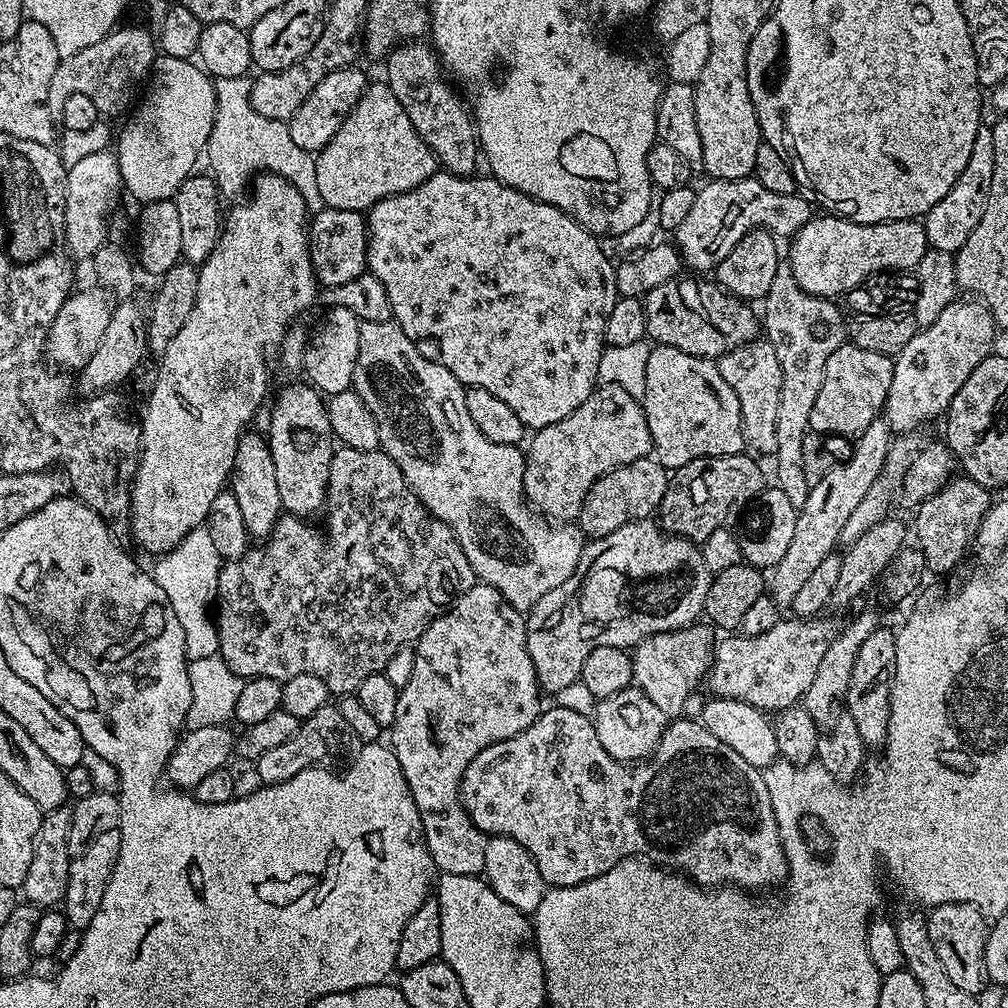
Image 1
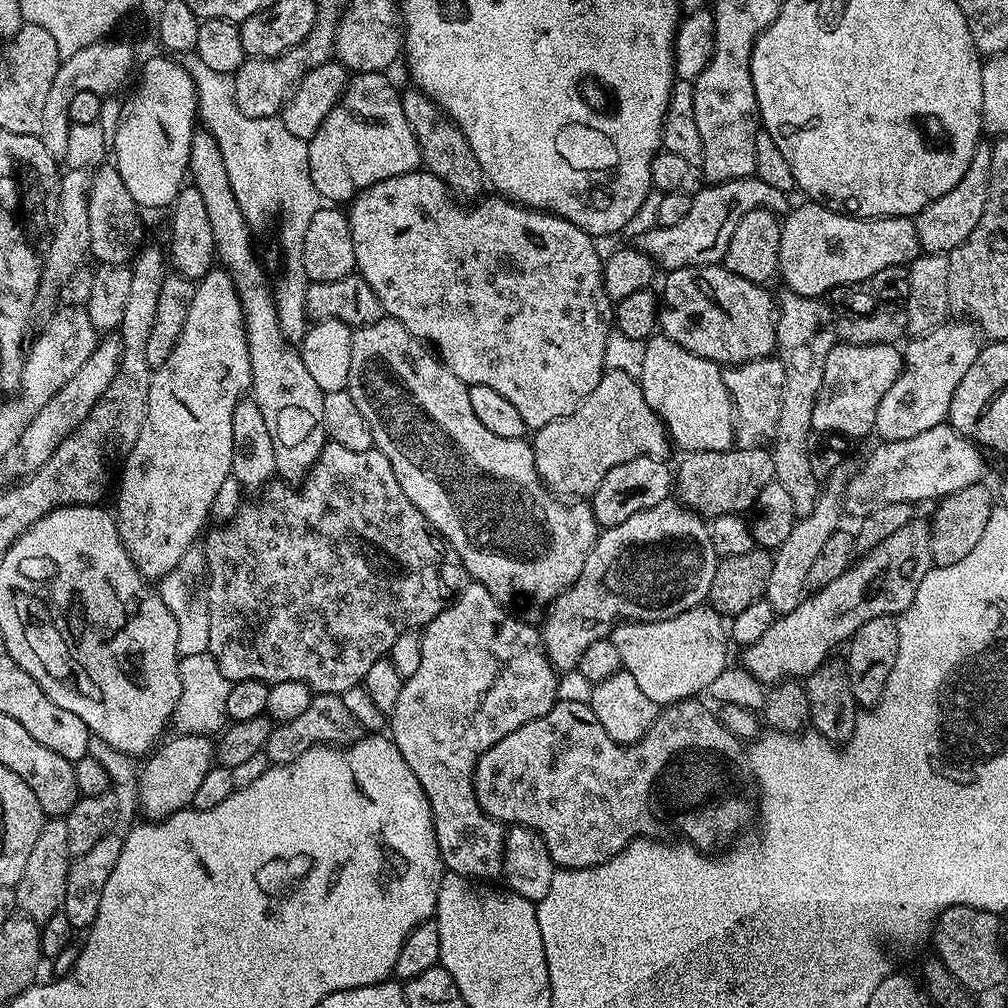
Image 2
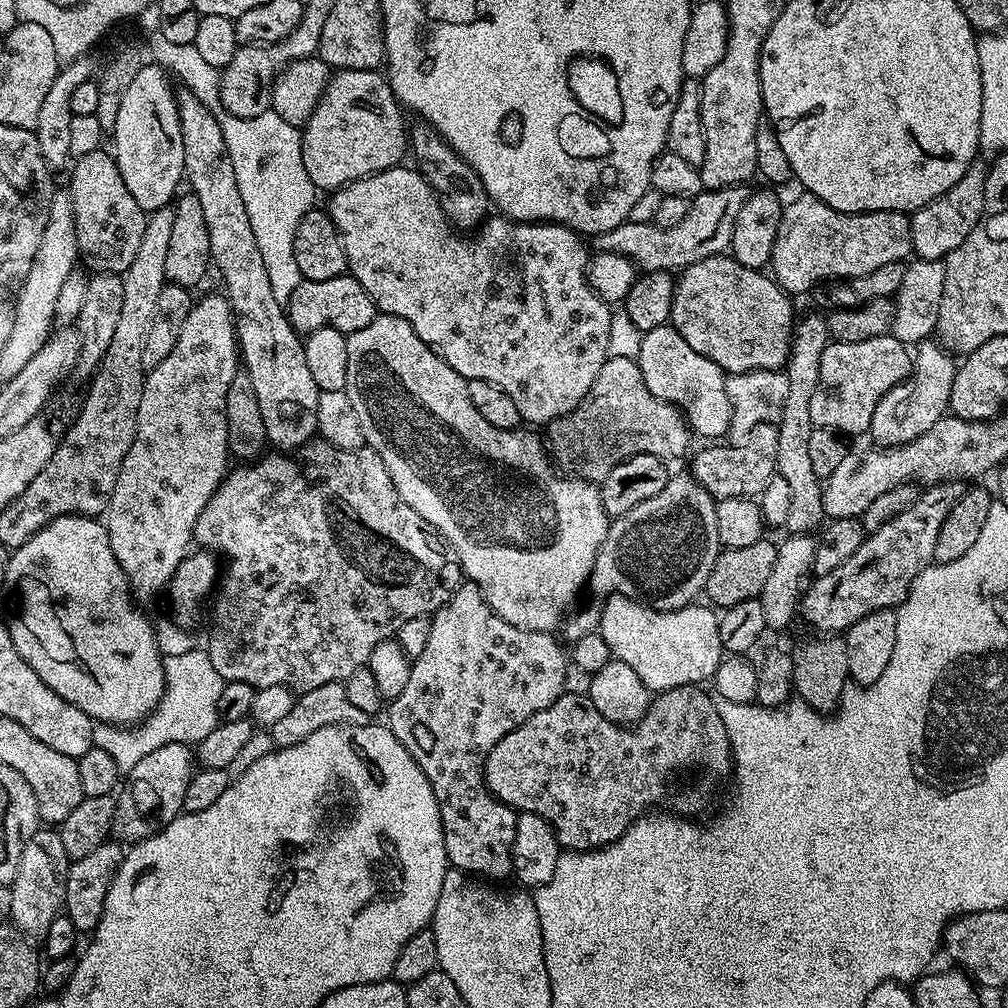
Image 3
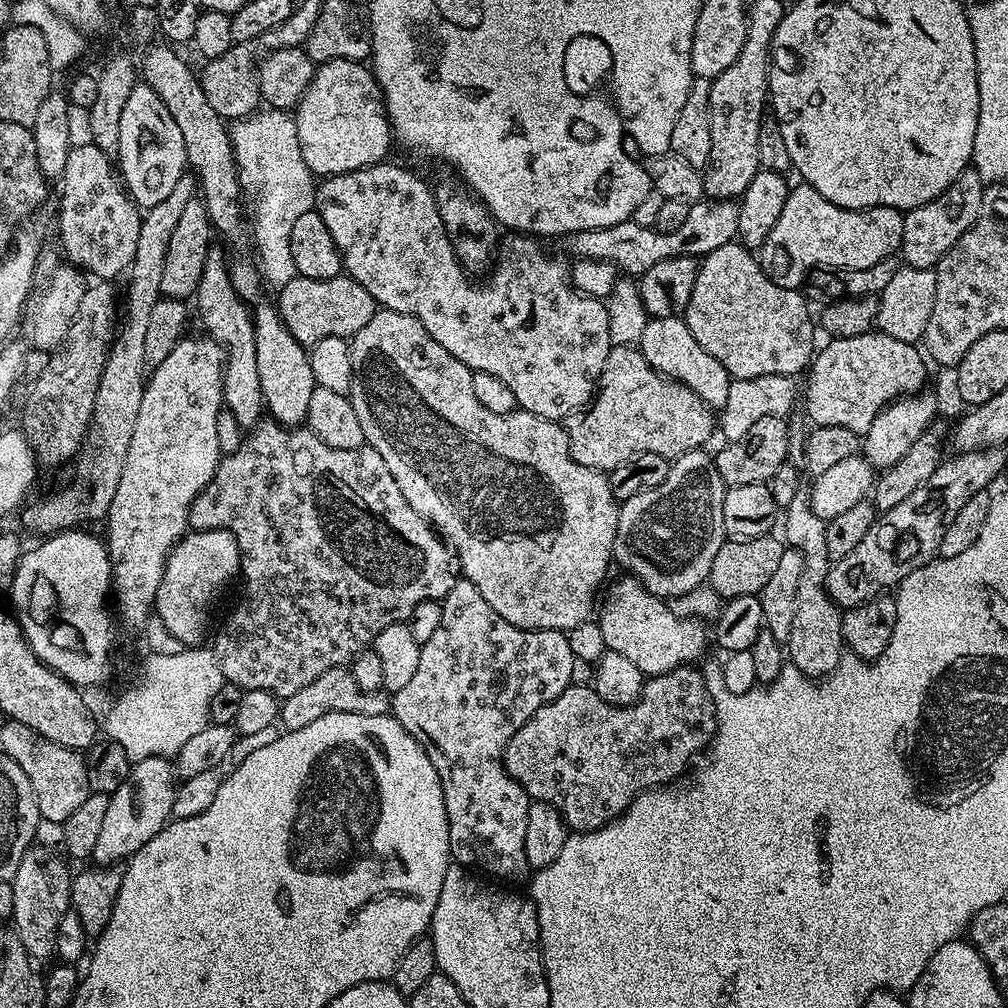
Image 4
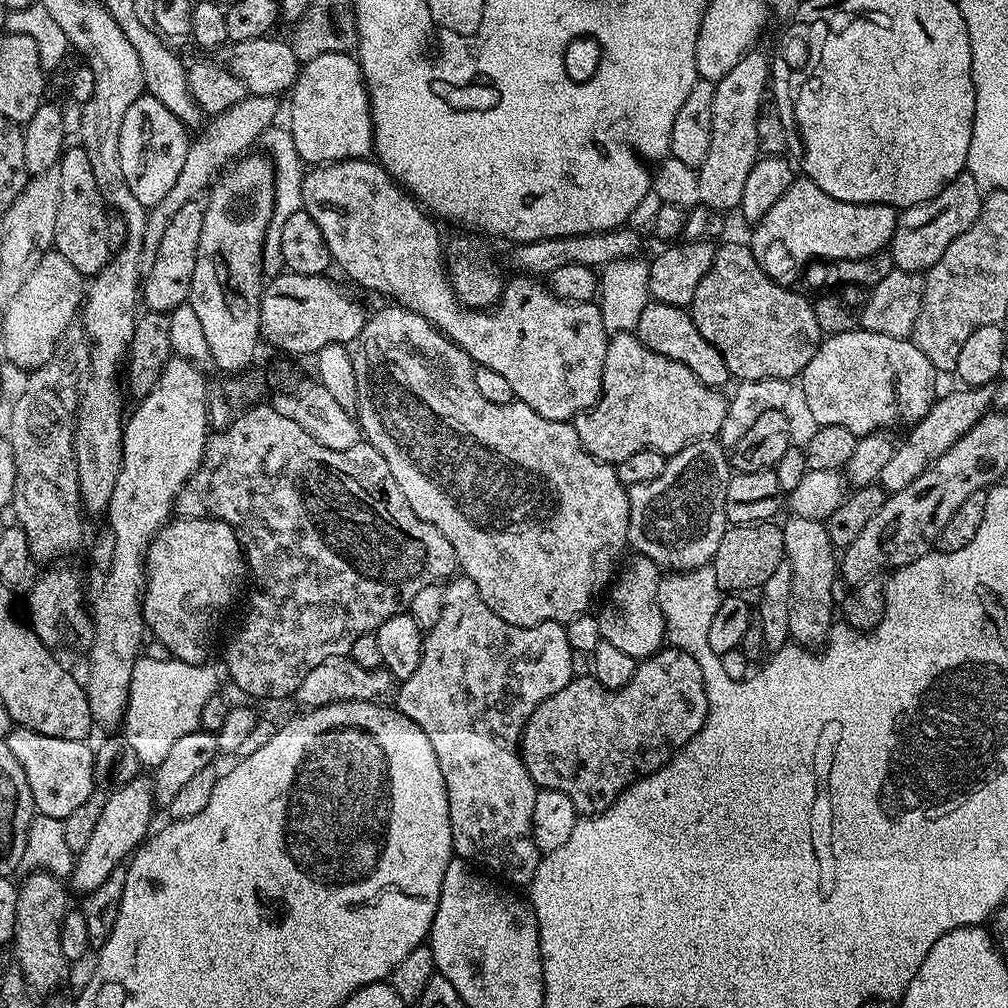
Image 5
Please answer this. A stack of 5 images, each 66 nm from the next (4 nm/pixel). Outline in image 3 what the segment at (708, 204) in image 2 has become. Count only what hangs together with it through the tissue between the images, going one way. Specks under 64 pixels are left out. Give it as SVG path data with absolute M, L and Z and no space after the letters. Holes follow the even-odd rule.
M744 186L701 190L691 197L690 210L686 213L686 218L678 222L678 226L663 228L655 222L634 222L627 219L623 224L614 226L614 230L595 233L590 244L598 252L629 256L641 273L675 273L688 268L694 262L702 262L702 258L721 255L731 245L734 221L738 218L742 202L746 202L748 194L749 189Z

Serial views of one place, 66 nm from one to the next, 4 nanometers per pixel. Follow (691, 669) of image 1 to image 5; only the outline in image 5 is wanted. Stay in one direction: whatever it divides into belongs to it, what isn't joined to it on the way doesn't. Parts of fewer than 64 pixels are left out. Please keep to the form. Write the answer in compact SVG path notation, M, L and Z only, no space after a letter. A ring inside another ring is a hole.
M635 557L623 571L621 569L611 583L607 600L598 612L601 639L618 650L625 651L637 660L647 659L657 654L665 643L665 628L660 612L657 592L662 579L659 565L644 557Z

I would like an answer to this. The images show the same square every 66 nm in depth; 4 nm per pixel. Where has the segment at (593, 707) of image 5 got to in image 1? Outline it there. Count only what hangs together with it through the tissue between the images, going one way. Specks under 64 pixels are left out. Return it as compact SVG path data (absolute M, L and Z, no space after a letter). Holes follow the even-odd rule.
M552 706L549 712L548 709L541 711L540 717L530 726L526 726L526 730L494 746L486 746L486 750L478 753L470 762L470 766L466 766L464 779L460 782L460 798L464 809L468 811L474 826L478 826L478 830L482 830L489 837L509 836L522 846L526 846L526 850L532 855L542 874L545 885L554 888L574 886L595 876L601 876L606 870L614 867L619 860L647 858L651 863L668 870L675 870L701 886L731 886L737 890L747 890L752 894L759 893L759 888L778 887L779 889L788 879L788 859L782 846L774 806L770 802L770 790L766 790L763 771L746 762L737 751L716 738L699 719L686 719L673 719L665 727L656 751L647 760L631 764L616 760L606 752L602 742L598 742L595 723L589 717L576 714L574 710Z

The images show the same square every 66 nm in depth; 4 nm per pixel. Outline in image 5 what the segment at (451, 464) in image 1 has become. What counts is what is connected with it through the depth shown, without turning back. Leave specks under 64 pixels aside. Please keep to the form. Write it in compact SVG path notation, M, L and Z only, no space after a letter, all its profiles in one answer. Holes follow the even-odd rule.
M391 306L367 317L360 336L354 341L352 365L354 366L354 382L358 382L358 402L355 417L359 423L363 439L386 458L386 466L390 466L390 474L394 474L394 482L402 494L406 494L406 502L410 502L410 510L422 518L422 522L430 522L442 535L446 542L454 546L456 563L459 571L478 586L478 594L482 594L482 602L498 614L506 622L514 626L529 628L542 622L558 622L567 625L569 621L587 613L592 607L592 599L609 587L614 573L617 571L616 559L620 551L625 551L628 543L628 523L630 522L630 502L628 489L618 478L615 467L595 460L582 446L576 433L575 423L566 420L542 418L530 406L521 400L513 400L511 404L495 404L482 398L478 390L478 382L474 382L477 365L468 357L449 336L442 335L435 326L422 314L412 312L409 308Z

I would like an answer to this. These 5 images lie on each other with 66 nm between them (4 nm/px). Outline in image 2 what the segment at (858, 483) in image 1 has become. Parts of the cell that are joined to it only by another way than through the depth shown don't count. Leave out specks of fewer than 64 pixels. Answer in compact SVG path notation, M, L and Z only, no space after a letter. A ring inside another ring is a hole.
M832 478L827 481L827 490L821 491L816 500L814 510L810 514L797 519L794 530L790 530L786 542L782 542L780 548L775 549L772 557L772 569L770 570L770 582L764 591L764 599L773 610L773 613L783 614L792 612L804 601L806 595L806 573L810 570L815 556L821 552L822 546L826 546L830 534L834 534L840 527L842 517L842 496L846 484L842 479ZM829 483L829 484L828 484ZM828 488L832 492L828 492Z

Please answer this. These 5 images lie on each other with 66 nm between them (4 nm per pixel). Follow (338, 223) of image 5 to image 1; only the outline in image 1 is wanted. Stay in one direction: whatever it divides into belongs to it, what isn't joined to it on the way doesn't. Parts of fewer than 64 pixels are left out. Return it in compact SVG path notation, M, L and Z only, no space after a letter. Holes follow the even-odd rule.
M437 170L417 188L386 196L367 209L369 238L366 268L374 278L378 278L378 282L382 282L382 290L386 290L386 298L390 298L394 323L417 342L433 340L440 347L440 363L448 367L454 378L458 378L468 388L490 390L494 398L502 398L502 402L506 402L506 406L510 406L510 410L522 418L525 429L545 428L574 414L574 410L578 410L578 406L582 406L582 402L586 402L586 398L590 398L590 394L598 387L600 355L606 347L606 318L610 318L610 310L614 310L618 299L616 270L613 261L608 261L608 256L600 245L603 243L574 218L546 202L535 200L501 184L491 175L480 175L455 176L453 172Z

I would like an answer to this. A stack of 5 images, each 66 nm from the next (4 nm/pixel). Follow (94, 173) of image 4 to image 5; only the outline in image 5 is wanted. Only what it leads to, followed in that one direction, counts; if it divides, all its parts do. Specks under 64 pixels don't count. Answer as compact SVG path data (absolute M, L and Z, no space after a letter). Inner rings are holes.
M83 146L75 147L65 147L59 160L58 171L62 180L62 196L59 199L58 216L54 223L52 248L58 254L62 254L62 258L66 258L66 262L70 262L70 266L74 266L74 270L78 270L81 276L91 278L98 275L111 262L114 255L112 224L108 221L110 209L105 204L104 195L101 194L98 182L94 178L94 169L90 166L90 158Z

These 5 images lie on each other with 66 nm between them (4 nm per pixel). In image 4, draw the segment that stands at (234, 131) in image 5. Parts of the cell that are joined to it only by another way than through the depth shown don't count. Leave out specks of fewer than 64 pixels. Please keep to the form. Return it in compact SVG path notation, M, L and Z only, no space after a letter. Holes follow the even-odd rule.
M185 174L178 178L178 182L174 186L174 190L170 190L170 194L166 194L166 198L162 198L162 202L158 202L158 206L147 209L143 213L140 221L140 229L138 230L138 247L134 250L134 258L132 264L128 267L126 273L126 279L128 279L128 289L122 292L122 318L124 314L124 321L119 321L118 331L115 333L114 339L108 349L108 357L104 363L104 369L102 370L102 378L98 382L98 394L94 398L94 406L92 407L92 422L86 435L87 446L81 447L80 451L76 453L74 459L71 461L70 469L72 468L72 480L65 482L61 488L53 490L49 496L44 496L41 500L36 500L25 503L22 511L19 513L20 524L28 532L33 532L36 538L47 538L55 533L63 532L65 530L76 530L81 526L88 526L91 520L103 521L107 517L108 511L110 510L110 502L114 502L114 494L118 490L118 478L122 478L122 466L126 462L126 450L130 450L130 438L134 434L134 422L138 422L138 409L142 407L142 394L144 393L144 385L146 383L146 369L144 366L144 358L146 356L146 322L150 318L150 310L154 307L154 302L158 302L162 298L160 286L162 284L162 270L166 270L166 250L170 250L170 238L174 235L174 230L178 226L178 222L182 215L182 210L186 210L186 202L190 202L197 195L198 185L196 183L196 177L192 174Z

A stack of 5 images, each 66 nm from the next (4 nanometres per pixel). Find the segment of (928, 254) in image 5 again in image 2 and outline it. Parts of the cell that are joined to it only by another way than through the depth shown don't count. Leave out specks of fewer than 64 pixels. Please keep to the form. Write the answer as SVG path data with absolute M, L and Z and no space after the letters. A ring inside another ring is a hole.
M988 142L980 143L974 150L974 158L970 158L970 166L966 174L962 174L962 182L954 186L942 198L930 202L915 216L916 229L918 230L918 242L924 252L949 253L954 251L978 226L978 218L982 218L982 210L986 210L986 194L990 182L990 158L992 157L992 145Z

